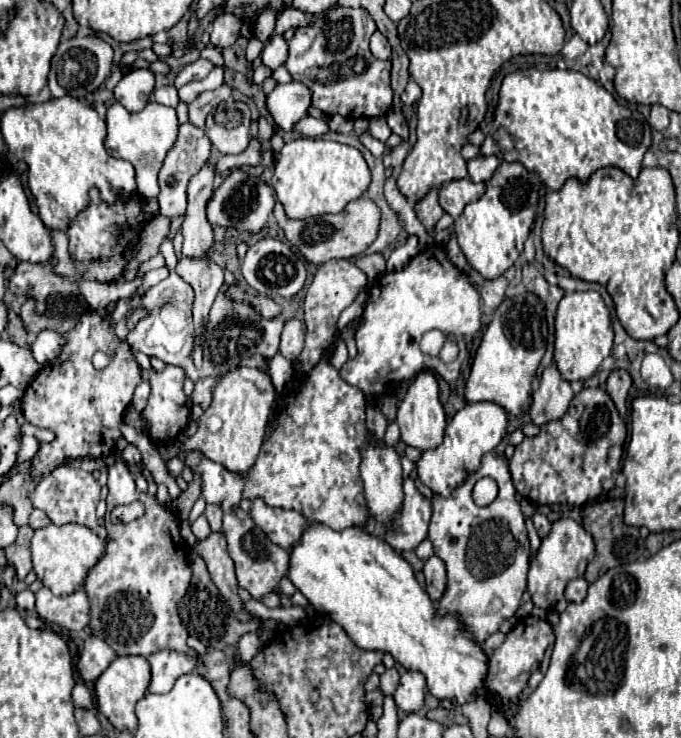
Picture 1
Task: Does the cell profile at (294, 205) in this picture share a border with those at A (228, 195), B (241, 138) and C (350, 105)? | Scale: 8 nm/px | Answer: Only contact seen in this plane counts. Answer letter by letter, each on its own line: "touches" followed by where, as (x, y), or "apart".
A: touches (274, 192)
B: apart
C: apart

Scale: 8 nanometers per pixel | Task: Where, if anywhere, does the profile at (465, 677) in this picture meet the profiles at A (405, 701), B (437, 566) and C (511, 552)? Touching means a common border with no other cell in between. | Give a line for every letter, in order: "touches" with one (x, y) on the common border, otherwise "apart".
A: touches (422, 674)
B: touches (428, 595)
C: touches (458, 622)

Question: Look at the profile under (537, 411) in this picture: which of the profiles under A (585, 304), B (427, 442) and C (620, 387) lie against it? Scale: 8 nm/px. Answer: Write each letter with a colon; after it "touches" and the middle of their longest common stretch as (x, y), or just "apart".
A: touches (560, 373)
B: apart
C: apart

